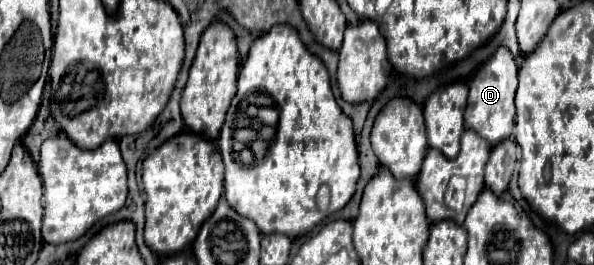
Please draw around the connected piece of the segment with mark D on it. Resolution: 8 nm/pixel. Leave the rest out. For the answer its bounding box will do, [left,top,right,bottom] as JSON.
[464,47,518,147]

